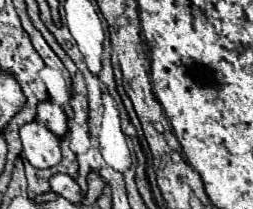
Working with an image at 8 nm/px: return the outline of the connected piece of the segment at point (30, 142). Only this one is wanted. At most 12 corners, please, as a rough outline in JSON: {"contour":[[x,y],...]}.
{"contour":[[39,120],[21,128],[23,158],[33,168],[61,162],[59,138]]}

